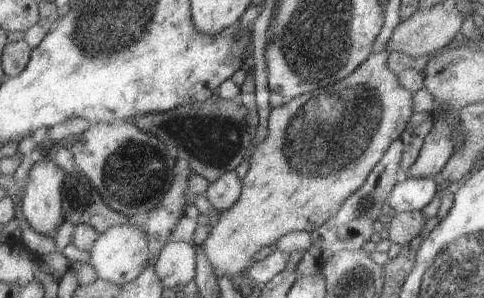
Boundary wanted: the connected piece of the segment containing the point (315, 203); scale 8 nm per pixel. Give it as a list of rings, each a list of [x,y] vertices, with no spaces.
[[[387,51],[371,53],[367,59],[343,79],[324,88],[286,99],[280,107],[271,108],[267,134],[258,141],[252,133],[247,142],[253,151],[249,155],[248,170],[241,180],[237,203],[227,211],[220,211],[217,223],[211,226],[209,237],[202,241],[203,253],[213,272],[221,277],[245,274],[253,265],[253,255],[279,237],[295,231],[311,232],[333,217],[344,199],[357,191],[367,174],[393,140],[397,140],[409,117],[413,115],[411,91],[399,85],[395,73],[387,69]]]

